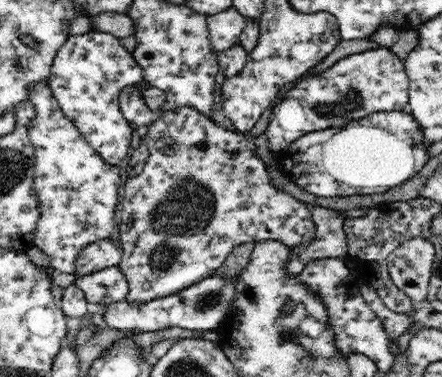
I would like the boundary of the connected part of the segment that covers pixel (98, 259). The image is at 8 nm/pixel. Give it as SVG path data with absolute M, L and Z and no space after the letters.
M108 238L91 243L77 255L75 275L83 277L83 275L89 275L107 267L118 266L121 257L122 252L119 247L115 247L115 243Z

